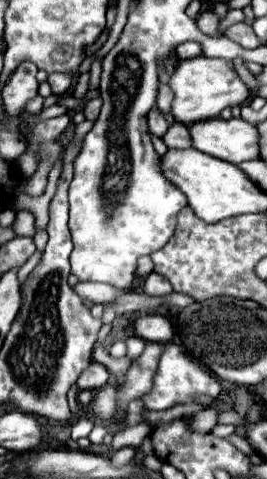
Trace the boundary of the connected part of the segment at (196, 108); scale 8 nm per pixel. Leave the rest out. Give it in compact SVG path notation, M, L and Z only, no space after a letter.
M206 56L180 60L174 74L170 76L170 88L174 92L172 116L176 118L176 122L182 122L186 126L198 120L218 118L226 106L240 106L250 96L246 84L238 78L230 62Z

